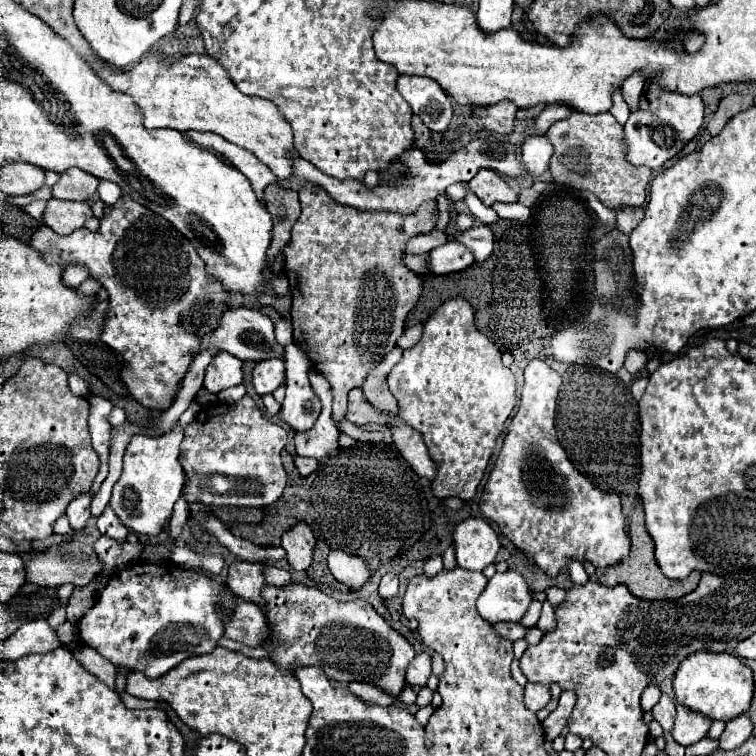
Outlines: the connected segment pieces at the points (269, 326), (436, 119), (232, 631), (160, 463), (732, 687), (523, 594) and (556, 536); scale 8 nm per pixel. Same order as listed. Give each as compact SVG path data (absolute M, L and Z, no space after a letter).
M231 308L223 314L223 320L221 320L221 326L211 334L211 336L205 336L203 342L201 342L201 350L209 348L209 346L217 346L221 350L227 350L229 354L241 358L241 360L271 360L271 358L281 358L283 360L283 352L285 348L275 340L275 334L273 334L273 322L257 312L257 310L251 310L251 308Z
M401 74L397 90L431 132L447 130L453 116L453 104L435 80Z
M239 598L235 612L231 614L231 622L225 622L225 636L231 640L237 640L247 646L259 646L267 642L269 624L261 608L255 608L255 604Z
M193 400L187 412L183 412L177 426L169 434L159 438L149 438L149 436L131 438L127 452L123 456L123 474L115 482L113 496L109 502L115 514L119 516L121 524L127 526L129 530L143 536L157 536L171 520L173 506L179 500L185 482L185 474L179 464L179 444L183 440L183 426L187 426L199 410L201 410L199 404Z
M695 652L687 656L673 678L673 690L677 702L687 706L711 720L733 720L739 714L745 714L751 706L755 684L753 672L739 658L731 654L711 654L711 652Z
M513 570L495 574L477 600L479 614L491 622L519 622L531 604L525 578Z
M531 360L525 368L525 386L521 394L521 406L515 414L509 434L503 440L503 448L497 456L495 468L483 490L481 512L495 520L503 536L509 538L519 550L531 554L537 566L551 578L569 570L569 562L591 562L595 568L619 564L629 556L631 540L625 530L625 520L621 514L621 500L615 492L601 490L589 482L567 458L567 452L559 444L555 414L557 414L557 396L563 396L563 375L555 372L545 360Z

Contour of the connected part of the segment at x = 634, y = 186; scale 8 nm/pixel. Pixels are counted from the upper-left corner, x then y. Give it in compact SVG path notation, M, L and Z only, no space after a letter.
M573 112L569 118L557 120L547 130L547 136L555 146L555 154L549 162L549 170L555 182L593 192L607 208L643 206L647 184L651 180L651 168L633 166L631 162L627 162L623 126L617 124L611 112L597 116Z

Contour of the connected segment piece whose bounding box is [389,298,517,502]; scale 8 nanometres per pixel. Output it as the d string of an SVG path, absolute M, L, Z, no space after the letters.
M453 298L429 316L423 324L421 340L413 348L405 350L403 360L391 370L389 388L399 402L401 420L421 432L429 456L437 466L437 476L431 482L433 494L437 498L457 496L467 502L473 500L497 446L497 438L515 406L517 380L515 374L501 364L501 350L475 328L473 308L467 300Z

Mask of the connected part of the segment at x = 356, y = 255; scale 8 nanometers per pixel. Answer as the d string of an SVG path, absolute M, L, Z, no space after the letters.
M311 184L299 190L299 202L301 216L291 228L287 248L283 248L283 274L289 280L291 296L295 290L295 306L291 308L293 340L309 354L313 368L329 380L333 390L333 418L345 420L349 390L363 384L367 370L395 348L403 334L405 316L421 296L423 282L415 272L405 270L403 256L409 238L427 234L435 228L438 209L436 202L428 202L423 208L417 208L413 216L397 216L397 212L365 212L335 202L321 186Z

